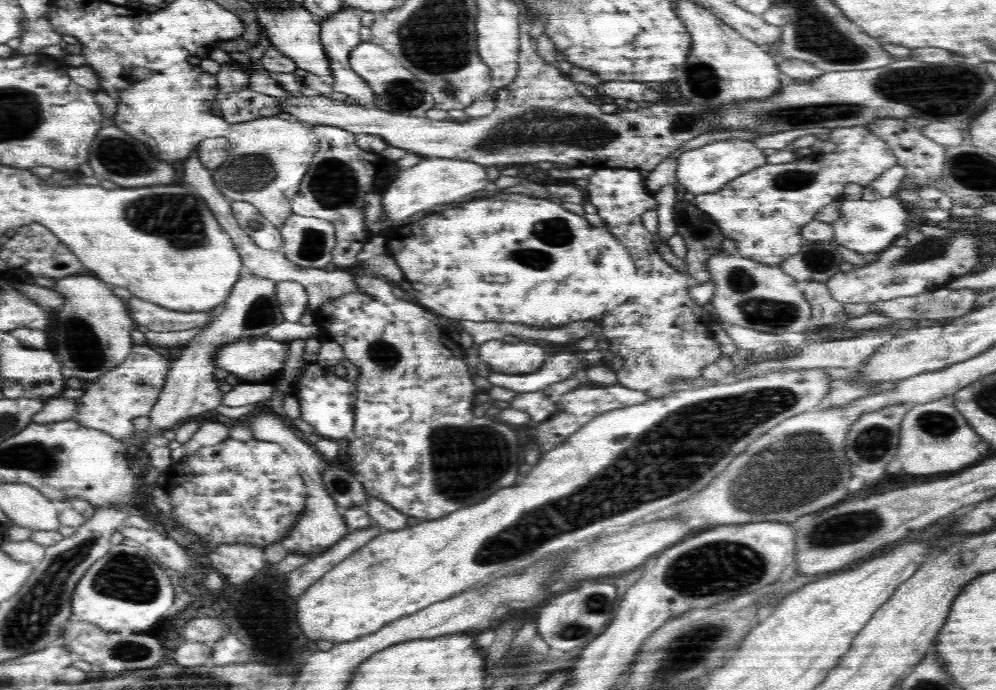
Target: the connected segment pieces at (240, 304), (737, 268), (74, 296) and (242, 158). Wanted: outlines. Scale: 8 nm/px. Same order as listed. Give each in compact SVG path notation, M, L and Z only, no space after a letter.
M245 273L236 282L230 296L225 300L225 308L220 315L213 318L201 333L198 333L184 347L184 352L171 361L166 384L149 414L150 424L147 436L162 436L164 430L170 430L176 426L178 420L200 416L216 406L220 406L222 394L218 390L218 382L214 380L215 364L212 358L216 350L224 344L240 338L250 336L267 336L268 332L284 322L284 316L280 312L275 290L276 283L272 280L246 275Z
M720 252L710 256L706 268L715 286L708 306L716 310L716 318L728 322L726 325L783 336L789 332L808 331L808 326L812 324L810 303L803 291L798 289L797 280L785 273L780 265L766 266L748 257Z
M80 274L58 279L51 289L64 297L64 303L52 310L52 320L49 320L50 338L64 377L95 381L128 358L135 346L130 334L136 328L136 322L130 316L125 300L114 295L112 286L96 276Z
M264 116L252 121L232 124L228 136L229 152L226 161L220 168L211 170L215 187L223 194L228 203L246 202L252 204L262 216L266 217L277 229L293 214L291 210L292 198L298 192L298 186L308 173L311 161L320 149L319 138L313 127L302 121L290 122L276 116Z

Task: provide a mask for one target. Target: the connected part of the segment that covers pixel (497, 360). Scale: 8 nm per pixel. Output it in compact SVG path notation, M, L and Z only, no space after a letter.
M490 340L478 348L478 354L494 372L534 372L546 360L546 348L542 348L538 344L528 344L528 342L508 344L508 342L500 342L500 340Z

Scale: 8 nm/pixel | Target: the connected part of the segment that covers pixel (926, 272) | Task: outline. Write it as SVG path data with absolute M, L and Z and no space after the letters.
M920 226L916 230L908 230L908 246L906 248L892 245L880 252L875 262L864 266L855 266L850 272L838 272L827 284L832 298L844 304L873 303L879 300L890 300L900 296L916 296L926 292L926 286L942 286L956 276L968 274L976 266L980 256L980 248L976 236L972 232L952 232L936 226Z

